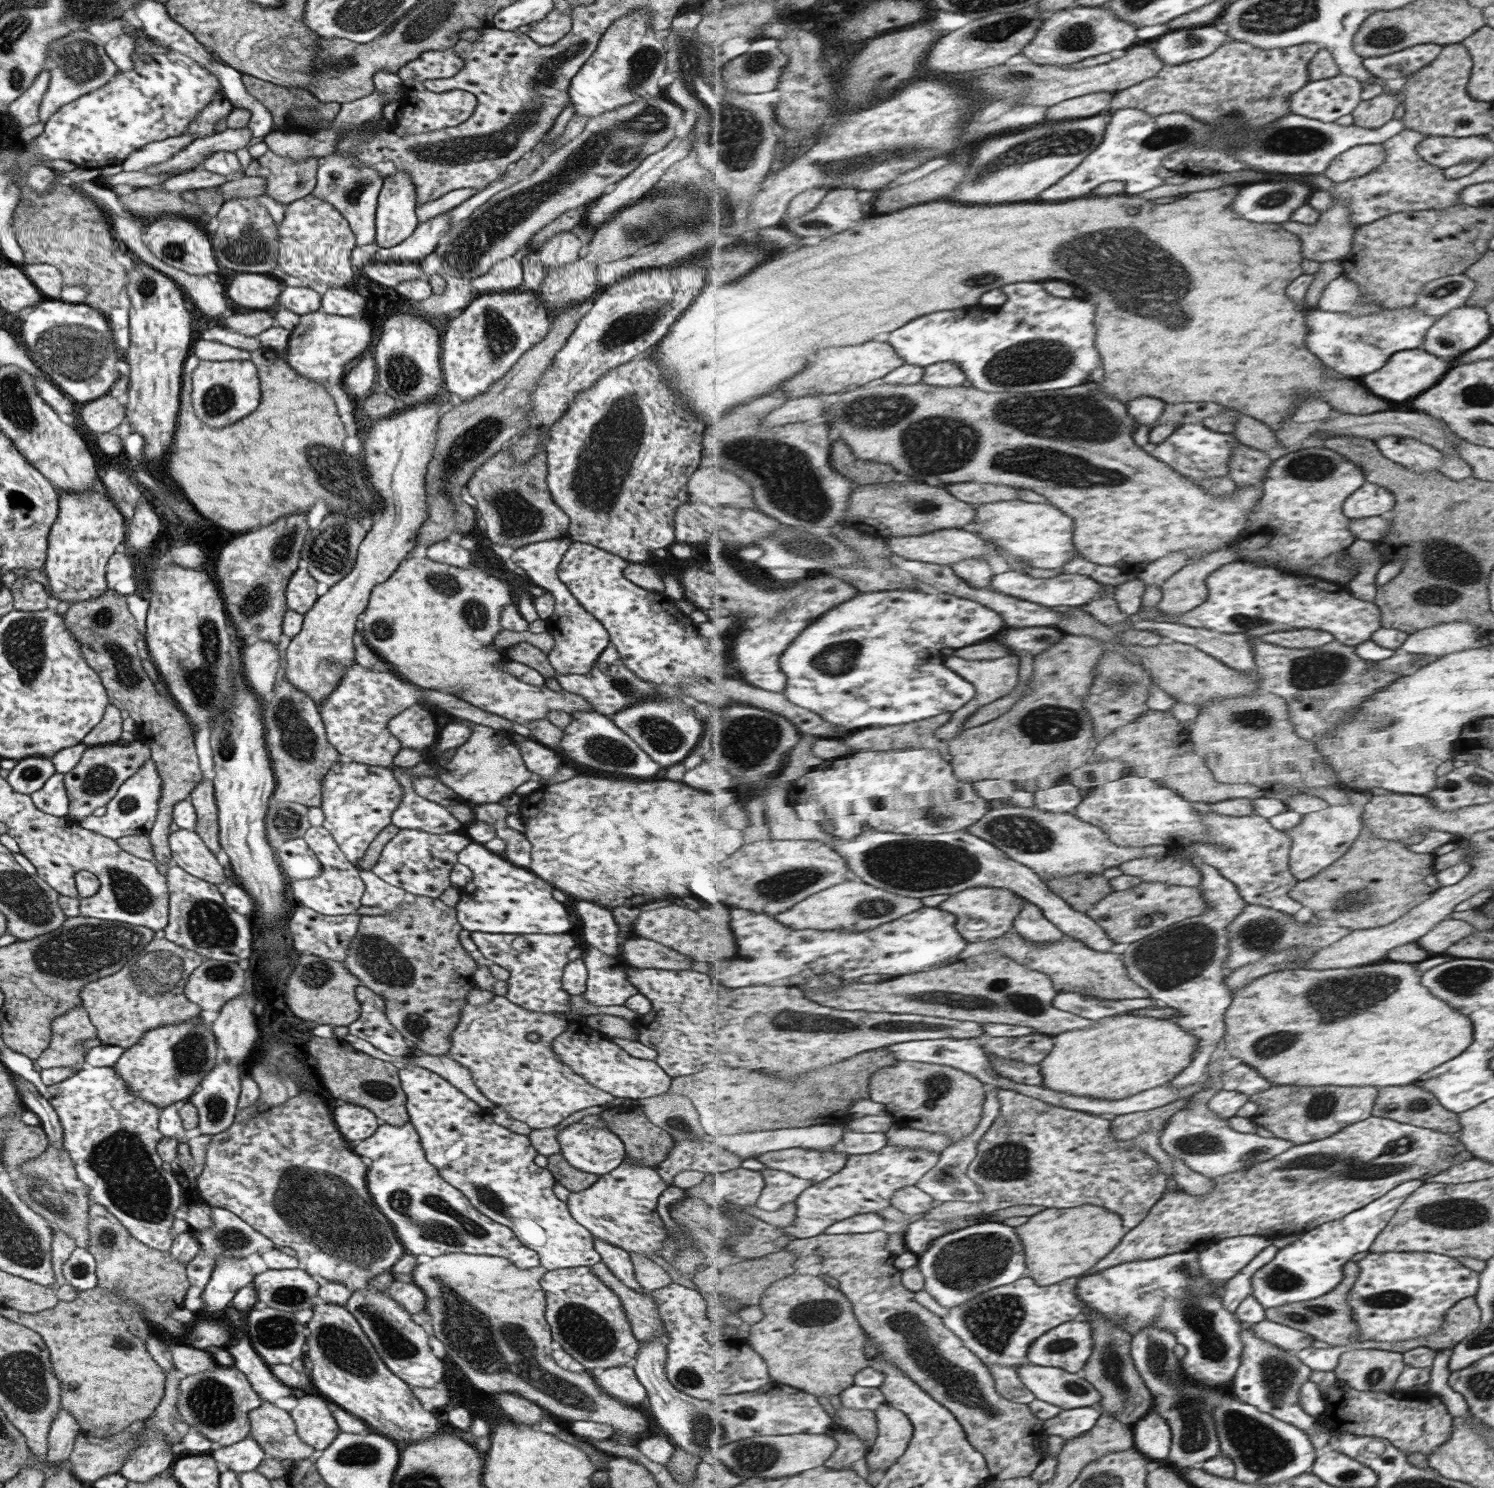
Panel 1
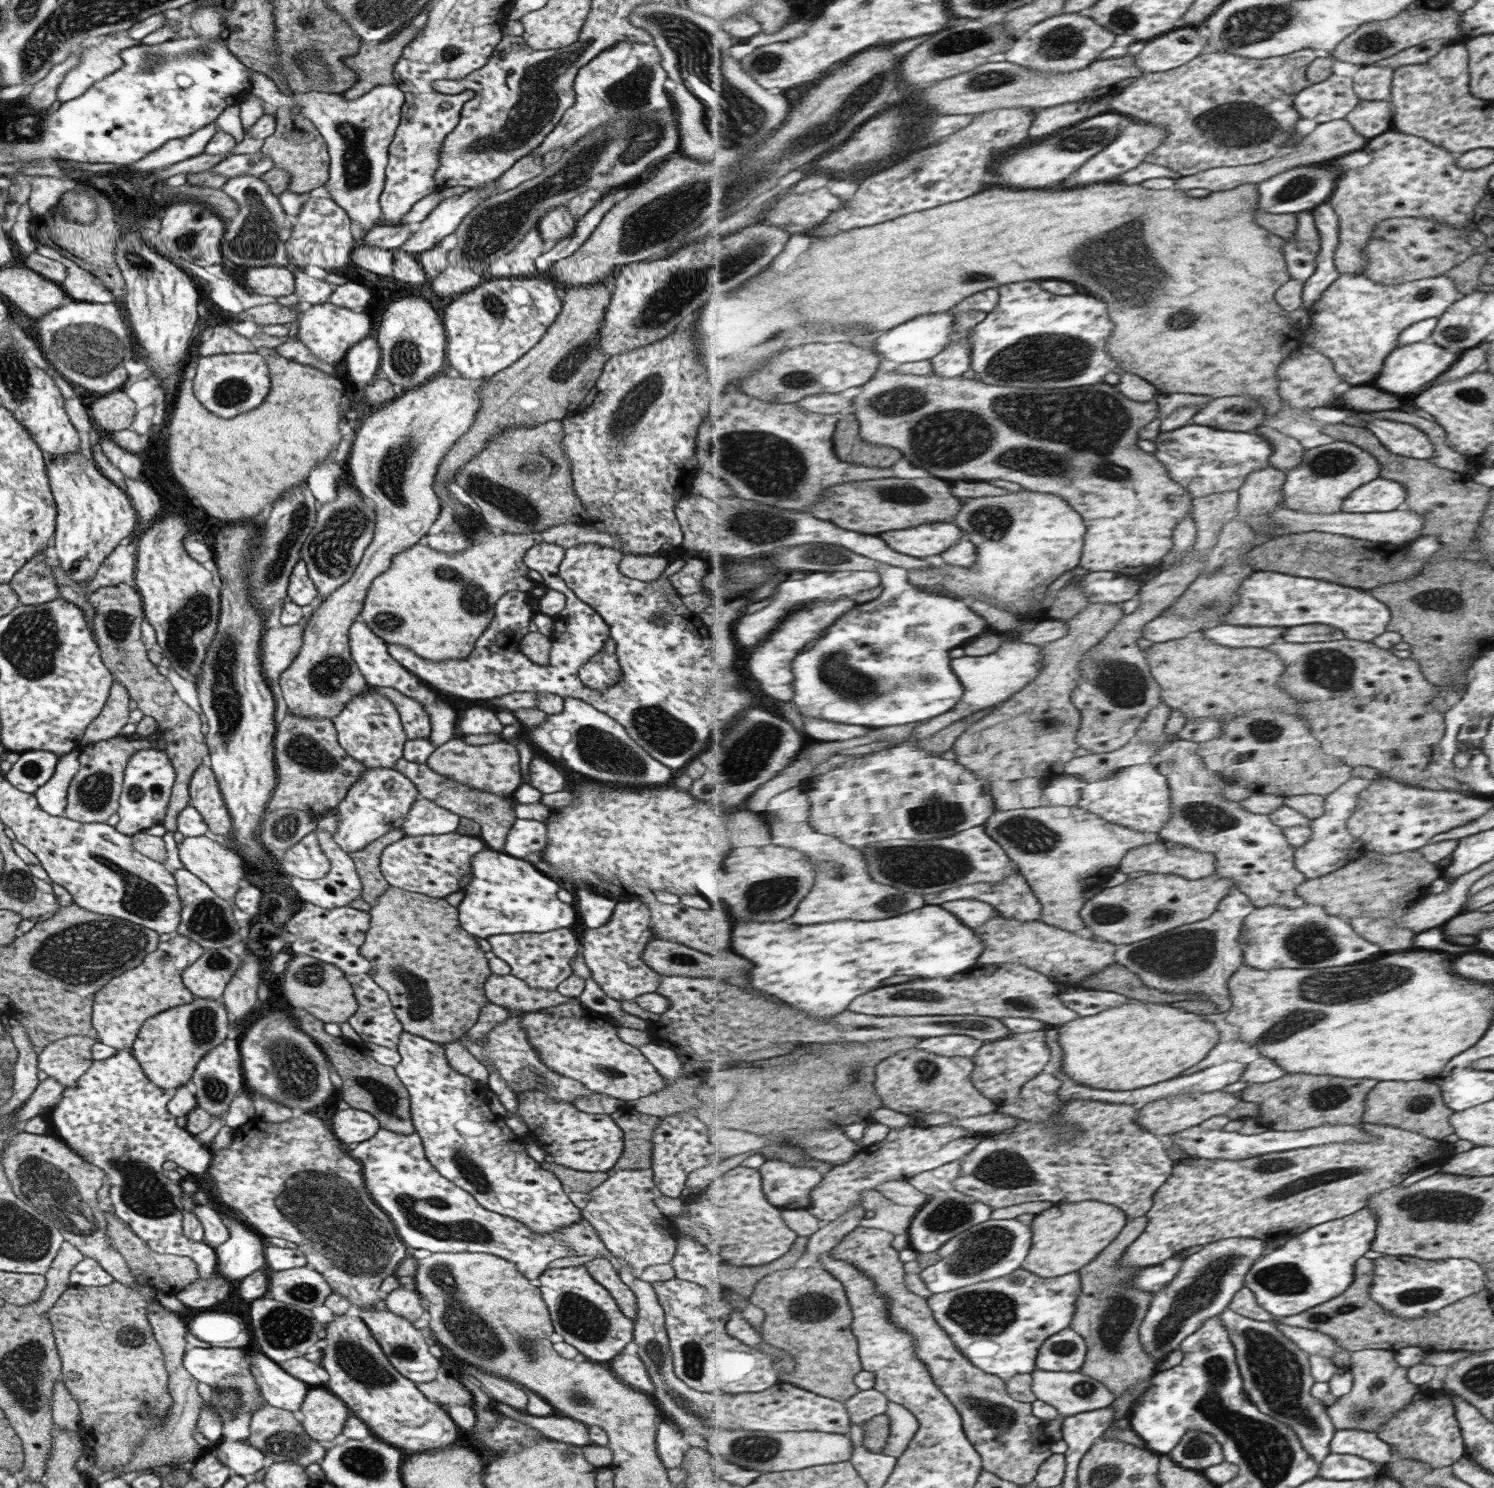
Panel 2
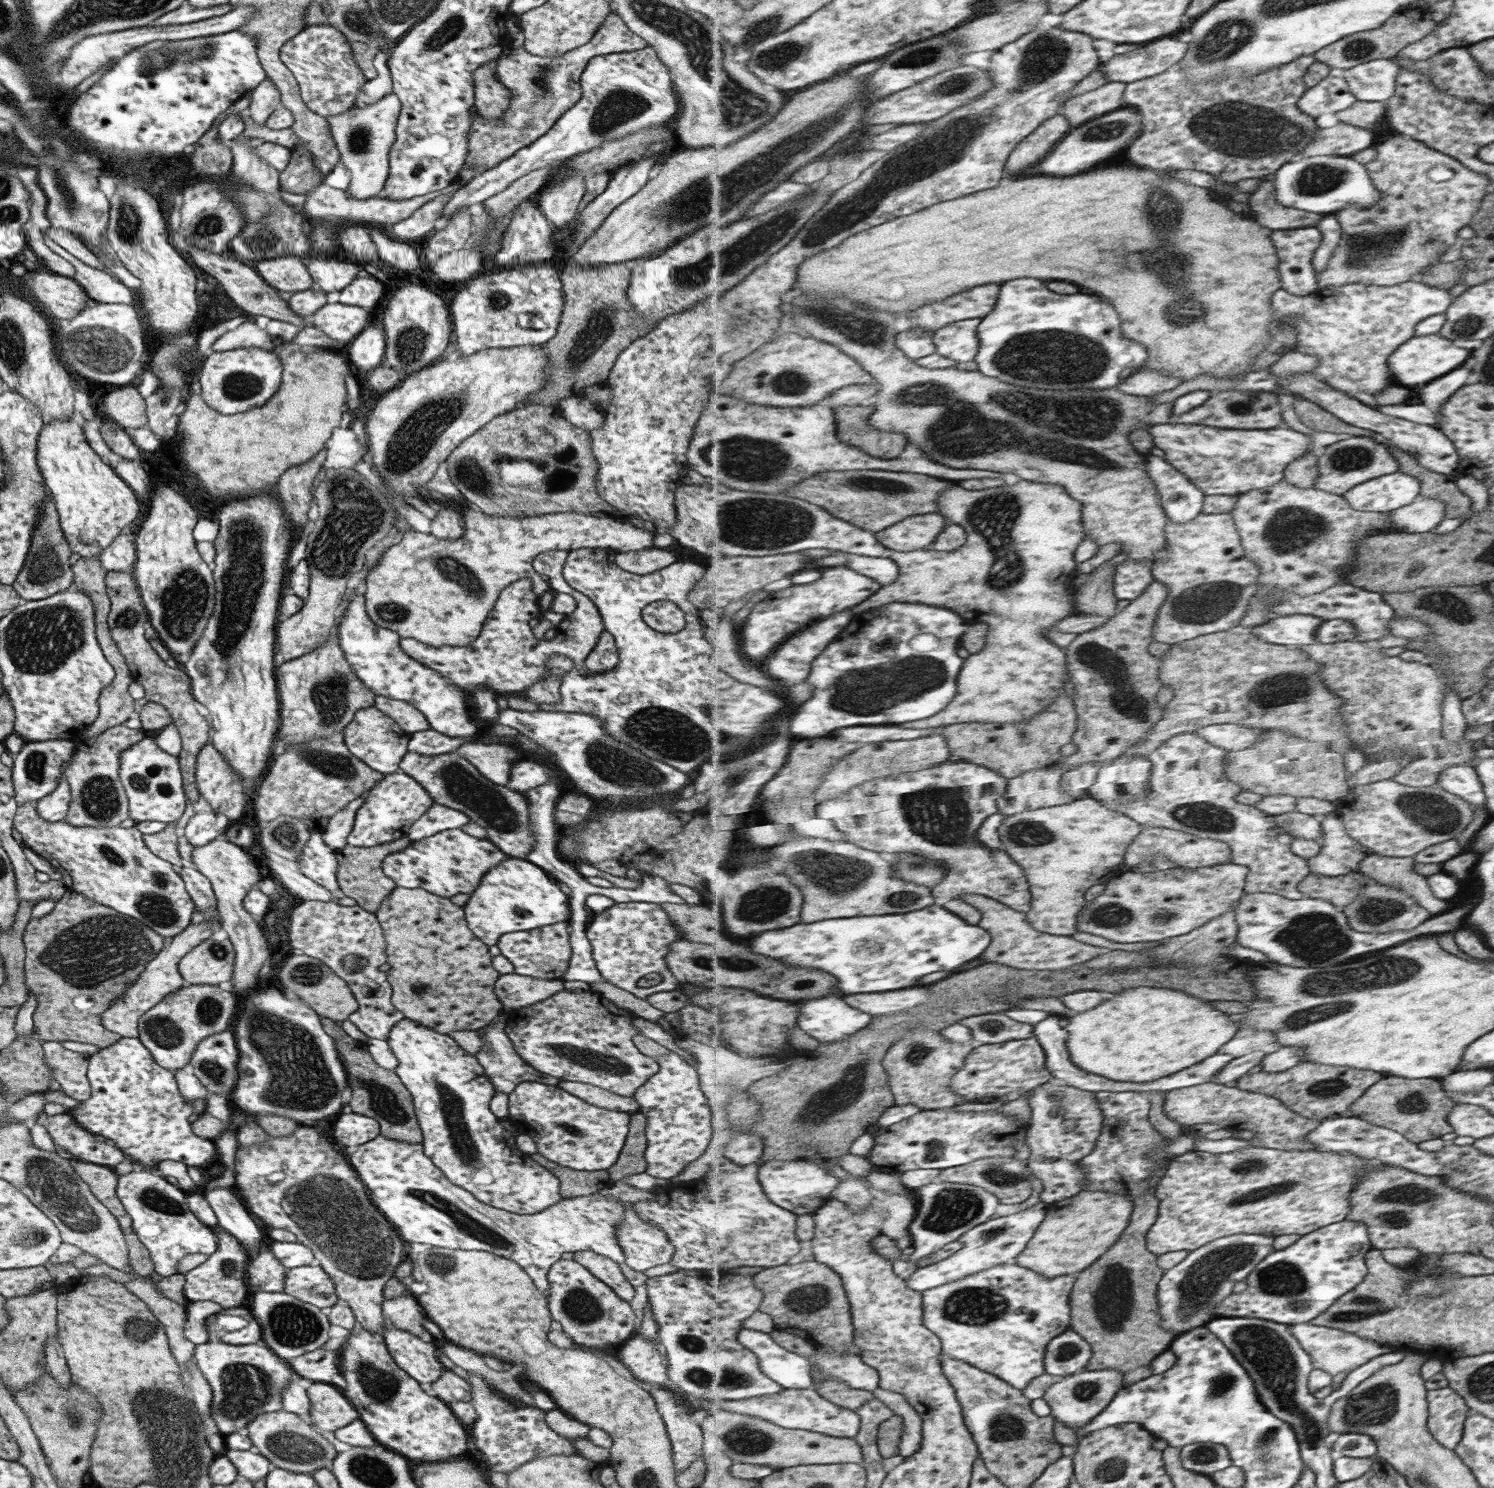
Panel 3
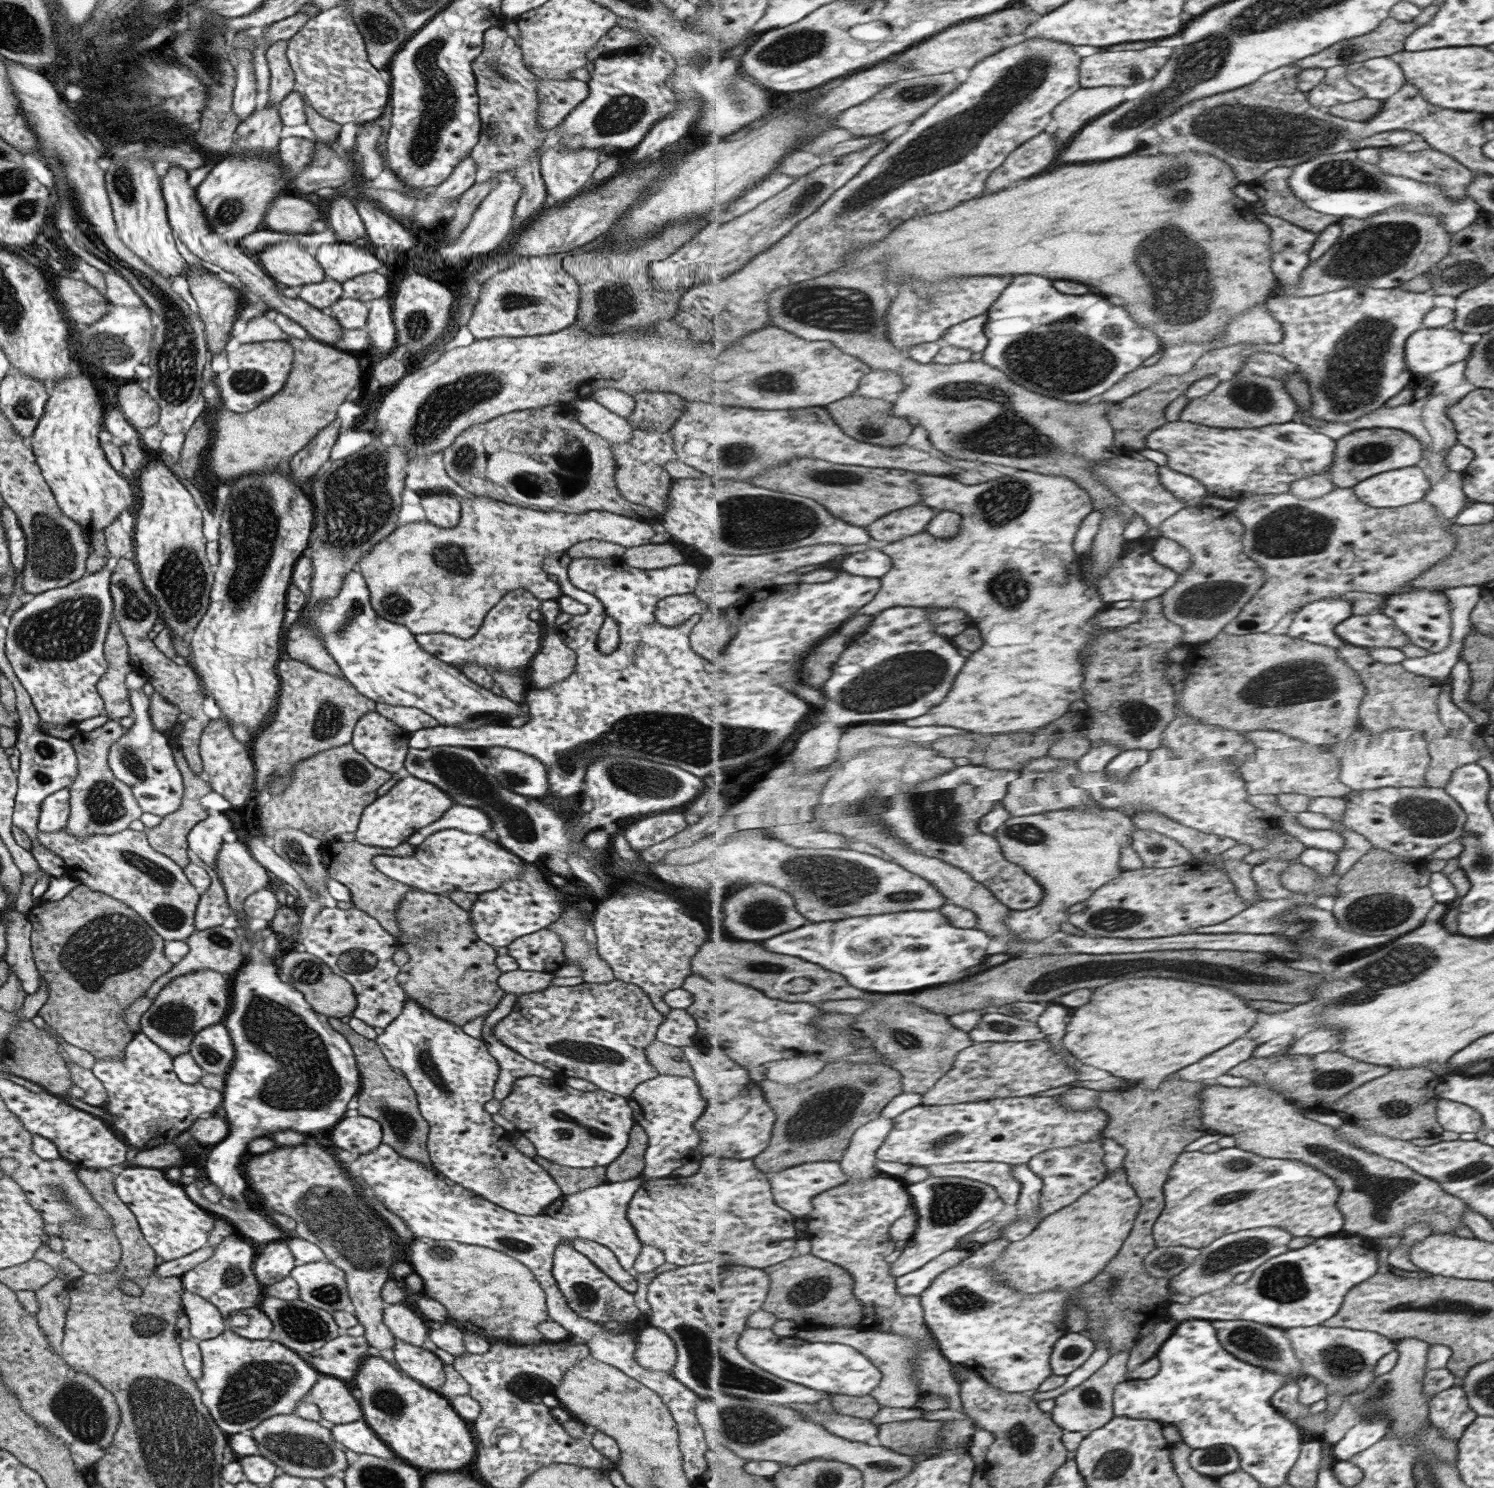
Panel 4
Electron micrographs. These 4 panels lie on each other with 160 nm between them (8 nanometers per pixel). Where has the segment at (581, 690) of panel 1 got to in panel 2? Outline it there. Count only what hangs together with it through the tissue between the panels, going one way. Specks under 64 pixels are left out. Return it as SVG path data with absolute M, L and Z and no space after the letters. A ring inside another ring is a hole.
M610 637L604 640L599 652L591 655L578 670L579 680L592 691L606 691L618 683L620 668Z

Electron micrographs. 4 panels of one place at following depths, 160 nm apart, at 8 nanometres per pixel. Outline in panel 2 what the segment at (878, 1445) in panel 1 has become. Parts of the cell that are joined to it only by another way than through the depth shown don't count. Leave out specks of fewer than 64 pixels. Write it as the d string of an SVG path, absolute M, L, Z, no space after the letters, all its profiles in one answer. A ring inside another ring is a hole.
M893 1401L888 1404L886 1415L890 1418L892 1429L889 1442L884 1445L884 1453L899 1458L916 1437L920 1422L914 1412Z

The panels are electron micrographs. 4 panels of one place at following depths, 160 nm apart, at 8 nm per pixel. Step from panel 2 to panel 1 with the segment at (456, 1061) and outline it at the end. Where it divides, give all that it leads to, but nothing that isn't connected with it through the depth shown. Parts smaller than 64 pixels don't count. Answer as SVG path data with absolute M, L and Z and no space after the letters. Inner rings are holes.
M419 1055L416 1058L406 1058L406 1063L433 1071L437 1076L446 1080L452 1087L457 1088L460 1093L463 1093L469 1100L472 1100L481 1108L488 1111L494 1108L492 1102L487 1100L487 1097L482 1092L479 1092L479 1089L475 1086L468 1068L453 1062L449 1056Z

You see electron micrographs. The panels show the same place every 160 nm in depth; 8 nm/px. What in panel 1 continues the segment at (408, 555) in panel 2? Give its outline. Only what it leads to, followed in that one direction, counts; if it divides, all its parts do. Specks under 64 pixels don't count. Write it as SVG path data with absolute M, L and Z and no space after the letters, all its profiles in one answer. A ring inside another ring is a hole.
M425 557L403 559L387 581L372 588L361 618L363 642L398 676L411 683L445 694L459 690L457 698L485 712L503 716L507 720L517 720L519 724L533 718L543 719L549 711L566 712L569 716L575 711L595 711L584 697L564 690L553 691L545 685L531 686L495 668L499 658L506 658L505 654L499 656L499 652L505 653L499 643L502 630L499 615L506 604L511 604L511 588L507 581L487 574L487 568L489 566L480 562L478 565L470 562L466 569L462 569Z

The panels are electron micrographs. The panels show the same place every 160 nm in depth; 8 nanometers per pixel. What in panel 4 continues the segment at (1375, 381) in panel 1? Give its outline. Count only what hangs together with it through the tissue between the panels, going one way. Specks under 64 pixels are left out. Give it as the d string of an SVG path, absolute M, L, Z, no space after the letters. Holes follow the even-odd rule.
M1423 328L1412 334L1405 343L1405 364L1409 372L1437 372L1451 364L1467 360L1472 346L1461 342L1461 332L1447 328Z

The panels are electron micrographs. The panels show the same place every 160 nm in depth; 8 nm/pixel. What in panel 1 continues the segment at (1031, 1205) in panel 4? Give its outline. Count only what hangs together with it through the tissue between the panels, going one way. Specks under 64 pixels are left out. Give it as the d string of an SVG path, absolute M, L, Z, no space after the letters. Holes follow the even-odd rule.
M985 1221L944 1234L941 1238L931 1243L927 1252L924 1252L923 1255L920 1253L917 1255L917 1266L924 1277L923 1290L931 1295L941 1306L950 1309L970 1302L971 1299L975 1299L975 1296L981 1296L983 1292L989 1292L995 1290L995 1288L1016 1283L1019 1279L1023 1279L1029 1274L1026 1264L1025 1245L1021 1240L1022 1238L1018 1235L1015 1227L1007 1226L1001 1221Z

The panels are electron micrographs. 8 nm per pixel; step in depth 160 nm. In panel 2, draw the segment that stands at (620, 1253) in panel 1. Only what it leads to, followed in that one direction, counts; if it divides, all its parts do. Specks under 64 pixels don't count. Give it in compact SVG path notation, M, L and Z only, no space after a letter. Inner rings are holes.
M617 1261L621 1265L617 1276L636 1299L637 1318L632 1324L632 1341L637 1344L636 1352L644 1362L654 1386L651 1400L657 1406L658 1416L673 1421L694 1443L701 1443L711 1432L723 1432L725 1429L765 1432L810 1430L837 1434L847 1434L851 1430L851 1415L845 1403L809 1392L791 1383L777 1382L767 1391L739 1396L696 1392L683 1384L672 1371L672 1356L664 1330L664 1314L652 1287L639 1280L638 1274L629 1269L624 1261Z

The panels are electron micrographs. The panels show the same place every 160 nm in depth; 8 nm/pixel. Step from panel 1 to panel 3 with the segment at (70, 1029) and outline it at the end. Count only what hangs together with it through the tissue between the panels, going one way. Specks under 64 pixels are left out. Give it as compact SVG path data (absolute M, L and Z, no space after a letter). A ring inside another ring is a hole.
M55 1041L41 1043L41 1056L62 1091L77 1102L87 1100L90 1096L90 1084L86 1077L89 1056L72 1052Z

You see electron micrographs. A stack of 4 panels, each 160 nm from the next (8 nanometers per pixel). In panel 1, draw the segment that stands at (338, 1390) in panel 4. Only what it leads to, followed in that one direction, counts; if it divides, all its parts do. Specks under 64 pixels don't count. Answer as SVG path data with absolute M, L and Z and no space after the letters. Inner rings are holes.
M298 1393L296 1405L289 1414L301 1442L315 1450L323 1450L340 1433L331 1406L331 1402L321 1395L305 1396Z

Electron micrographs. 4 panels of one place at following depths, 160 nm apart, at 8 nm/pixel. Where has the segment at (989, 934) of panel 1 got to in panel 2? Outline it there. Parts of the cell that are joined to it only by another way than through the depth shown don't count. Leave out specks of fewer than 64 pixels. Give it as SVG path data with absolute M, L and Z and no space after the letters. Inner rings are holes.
M974 898L943 903L942 907L954 913L967 928L971 929L985 924L988 920L995 920L997 916L1002 915L993 904Z

